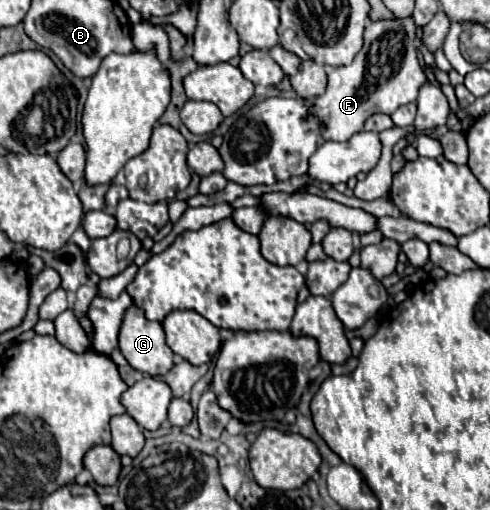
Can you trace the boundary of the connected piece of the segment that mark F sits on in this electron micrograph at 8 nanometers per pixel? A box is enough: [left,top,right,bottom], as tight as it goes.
[310,19,426,141]

